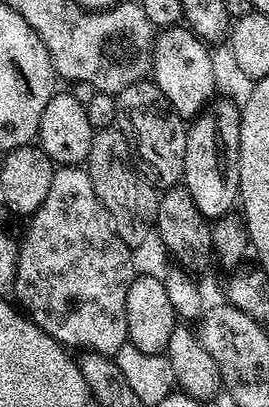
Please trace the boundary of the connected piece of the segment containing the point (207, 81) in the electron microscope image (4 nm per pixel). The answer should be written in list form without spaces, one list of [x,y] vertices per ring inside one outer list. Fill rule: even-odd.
[[[187,26],[162,28],[155,33],[150,76],[156,81],[158,90],[166,94],[172,109],[182,117],[194,118],[217,95],[216,68],[208,52],[211,52],[209,45],[197,38]]]

